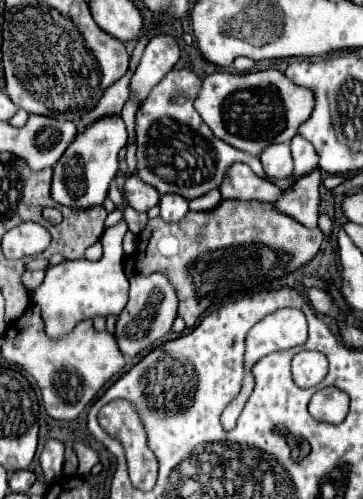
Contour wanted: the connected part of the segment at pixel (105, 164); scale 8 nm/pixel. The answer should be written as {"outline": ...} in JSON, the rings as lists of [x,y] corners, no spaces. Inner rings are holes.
{"outline":[[[107,116],[85,128],[83,134],[71,142],[65,154],[59,158],[57,166],[53,168],[53,182],[51,182],[51,198],[69,208],[93,208],[97,206],[97,198],[107,198],[111,180],[119,170],[117,154],[127,144],[127,130],[121,116]]]}

